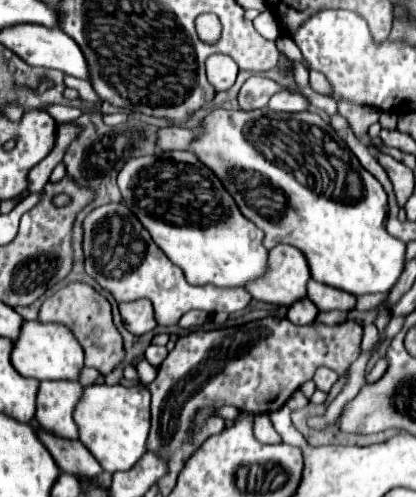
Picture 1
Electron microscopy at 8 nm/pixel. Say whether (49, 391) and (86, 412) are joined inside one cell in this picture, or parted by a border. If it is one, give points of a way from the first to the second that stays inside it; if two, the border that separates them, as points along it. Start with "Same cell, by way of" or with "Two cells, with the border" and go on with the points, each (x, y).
Two cells, with the border (78, 439), (78, 427), (77, 424), (74, 422), (73, 413), (74, 408), (77, 407), (78, 400), (81, 399), (83, 387)

